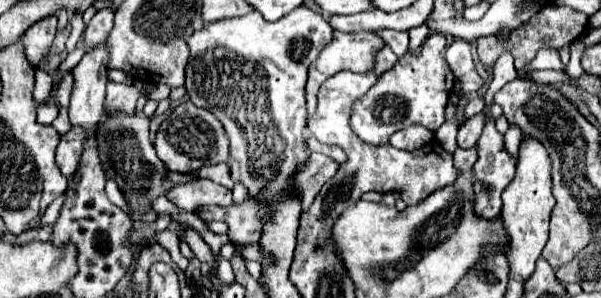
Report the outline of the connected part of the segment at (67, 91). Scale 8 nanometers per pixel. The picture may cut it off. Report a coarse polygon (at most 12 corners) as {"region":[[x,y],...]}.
{"region":[[65,73],[51,89],[51,99],[69,105],[73,75]]}

